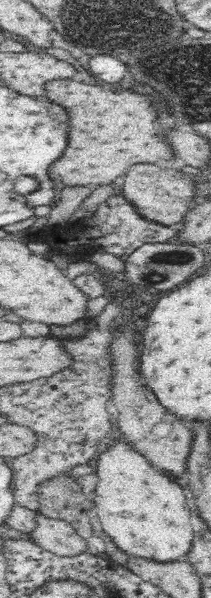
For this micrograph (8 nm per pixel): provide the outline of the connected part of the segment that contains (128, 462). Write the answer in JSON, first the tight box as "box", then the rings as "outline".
{"box":[94,439,195,560],"outline":[[[125,439],[118,444],[109,442],[97,453],[96,474],[100,482],[104,482],[94,493],[100,512],[104,512],[99,521],[121,550],[154,560],[184,557],[195,534],[190,525],[192,512],[186,504],[188,498],[182,479],[172,480],[170,473],[154,468],[150,459]]]}

